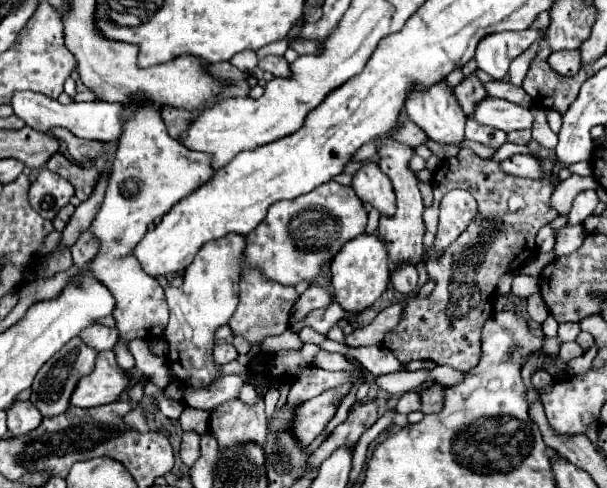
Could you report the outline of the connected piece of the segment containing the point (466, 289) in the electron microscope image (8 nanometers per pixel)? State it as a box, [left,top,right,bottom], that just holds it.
[384,148,556,372]

